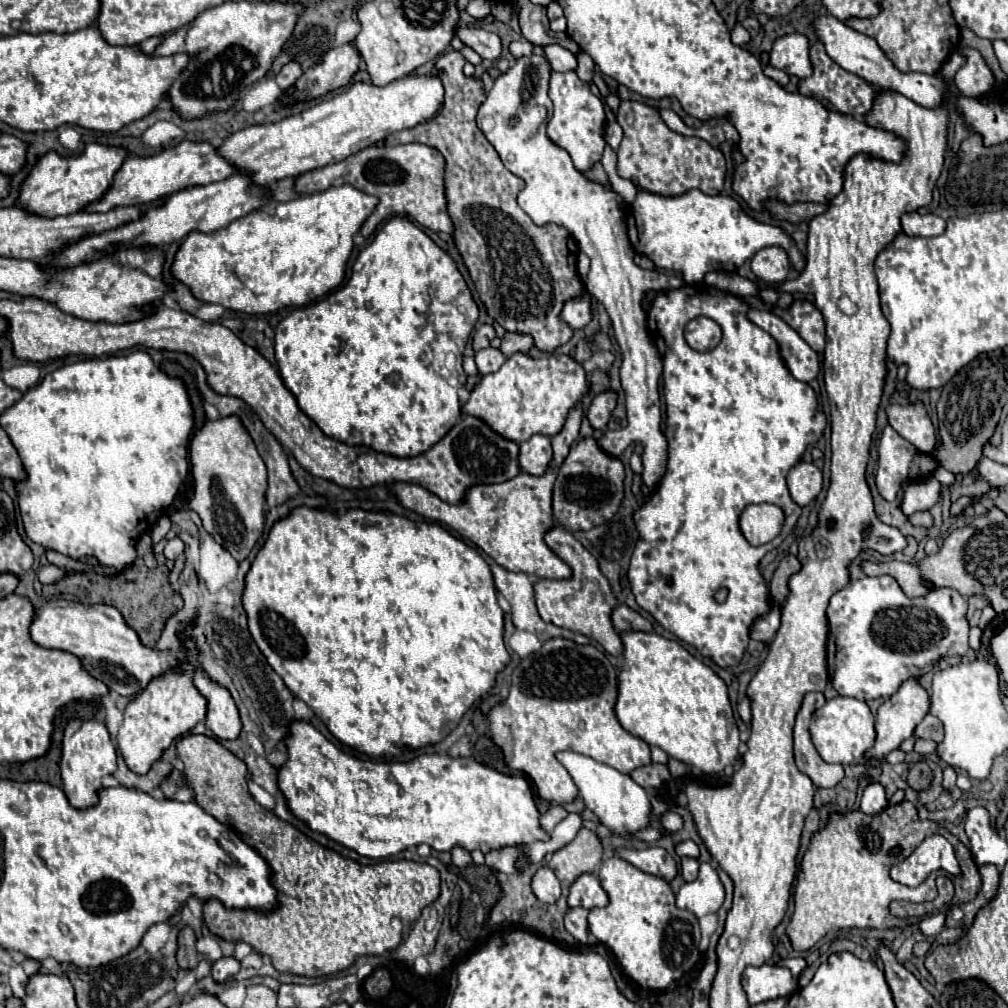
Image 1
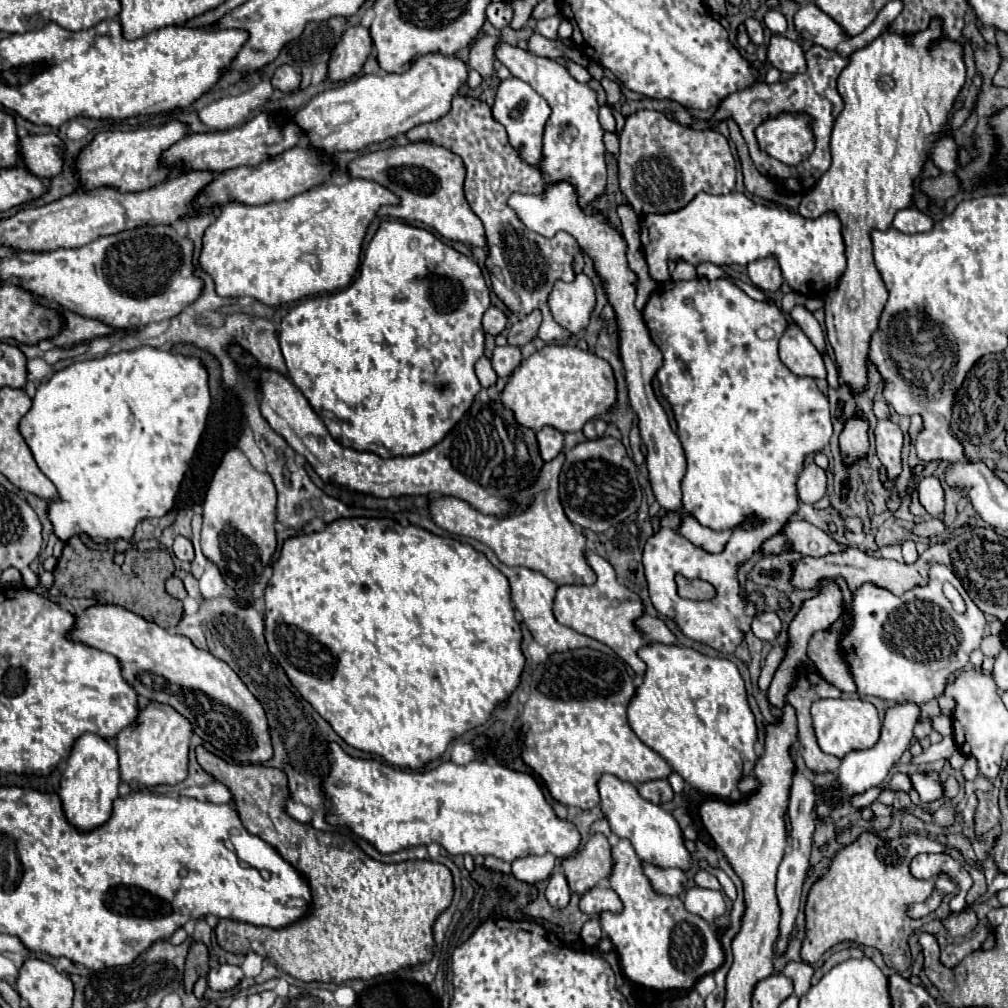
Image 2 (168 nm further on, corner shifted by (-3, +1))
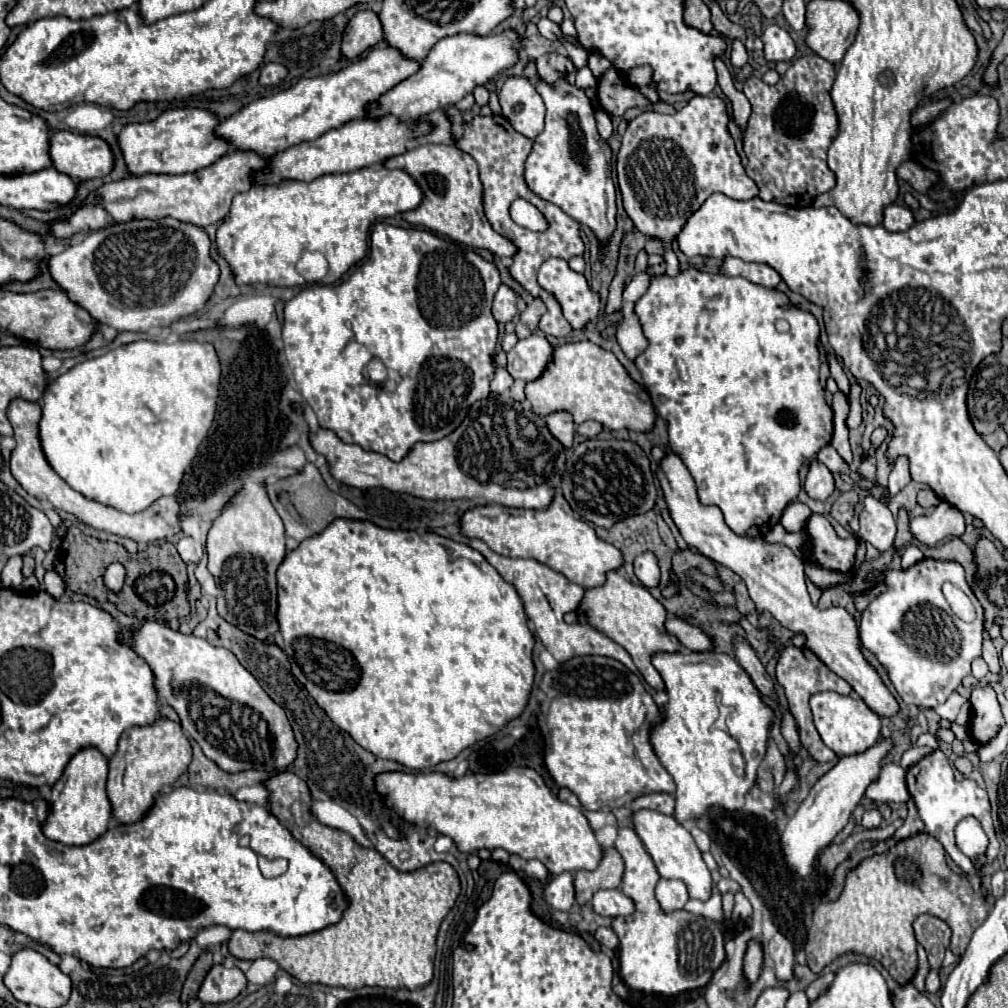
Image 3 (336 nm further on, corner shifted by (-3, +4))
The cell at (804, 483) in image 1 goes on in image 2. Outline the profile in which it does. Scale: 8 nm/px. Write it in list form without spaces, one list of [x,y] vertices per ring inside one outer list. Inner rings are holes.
[[[815,463],[807,465],[797,479],[797,495],[803,503],[815,503],[825,495],[827,475]]]

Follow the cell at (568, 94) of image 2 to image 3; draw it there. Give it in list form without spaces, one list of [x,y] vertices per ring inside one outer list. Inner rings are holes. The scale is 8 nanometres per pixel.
[[[535,82],[541,94],[547,116],[545,130],[533,140],[533,150],[525,160],[525,184],[539,198],[559,206],[579,224],[587,226],[599,242],[599,260],[605,258],[605,248],[615,232],[617,204],[611,178],[611,148],[597,132],[591,102],[583,90],[569,82],[547,84]]]

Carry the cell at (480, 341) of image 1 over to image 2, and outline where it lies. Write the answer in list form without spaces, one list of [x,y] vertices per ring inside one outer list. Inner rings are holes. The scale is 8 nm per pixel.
[[[489,307],[487,313],[483,315],[483,329],[485,329],[485,333],[489,333],[493,337],[497,337],[505,329],[505,325],[507,325],[505,315],[495,307]]]

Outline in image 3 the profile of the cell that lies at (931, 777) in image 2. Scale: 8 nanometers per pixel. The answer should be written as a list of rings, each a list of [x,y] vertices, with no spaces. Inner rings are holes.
[[[941,750],[931,752],[929,756],[921,758],[917,764],[913,764],[907,770],[907,786],[909,786],[911,798],[915,800],[919,818],[925,824],[923,830],[927,834],[931,834],[933,838],[937,838],[943,844],[943,848],[947,850],[947,854],[951,856],[951,860],[963,870],[963,874],[973,876],[973,874],[979,874],[979,872],[977,872],[977,866],[967,856],[963,856],[959,852],[959,848],[955,846],[955,834],[953,834],[953,830],[955,830],[955,822],[959,822],[959,818],[967,818],[967,816],[979,818],[981,826],[987,830],[987,836],[989,836],[987,864],[993,862],[993,860],[997,860],[997,856],[999,856],[999,842],[997,842],[997,836],[995,836],[995,830],[993,830],[993,824],[991,824],[991,806],[989,806],[987,790],[981,788],[981,786],[977,786],[977,782],[971,780],[971,778],[957,780],[955,774],[953,774],[953,766],[949,764],[947,756]]]

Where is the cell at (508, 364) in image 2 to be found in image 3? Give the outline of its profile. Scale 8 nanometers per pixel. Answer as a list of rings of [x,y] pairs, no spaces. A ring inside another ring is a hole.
[[[531,334],[531,338],[519,340],[513,350],[507,352],[507,372],[513,378],[533,382],[543,376],[553,360],[555,346],[543,334]]]

